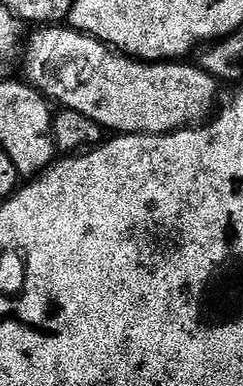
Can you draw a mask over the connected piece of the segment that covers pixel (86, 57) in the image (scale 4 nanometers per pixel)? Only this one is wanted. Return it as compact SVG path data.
M44 25L33 31L36 32L29 39L27 36L22 51L27 82L53 104L60 103L56 105L86 113L90 121L98 121L98 125L109 132L122 135L165 135L171 131L183 131L185 127L203 124L217 106L218 79L199 65L191 67L188 61L145 63L143 59L134 59L131 55L109 47L100 39L75 31L67 25Z

